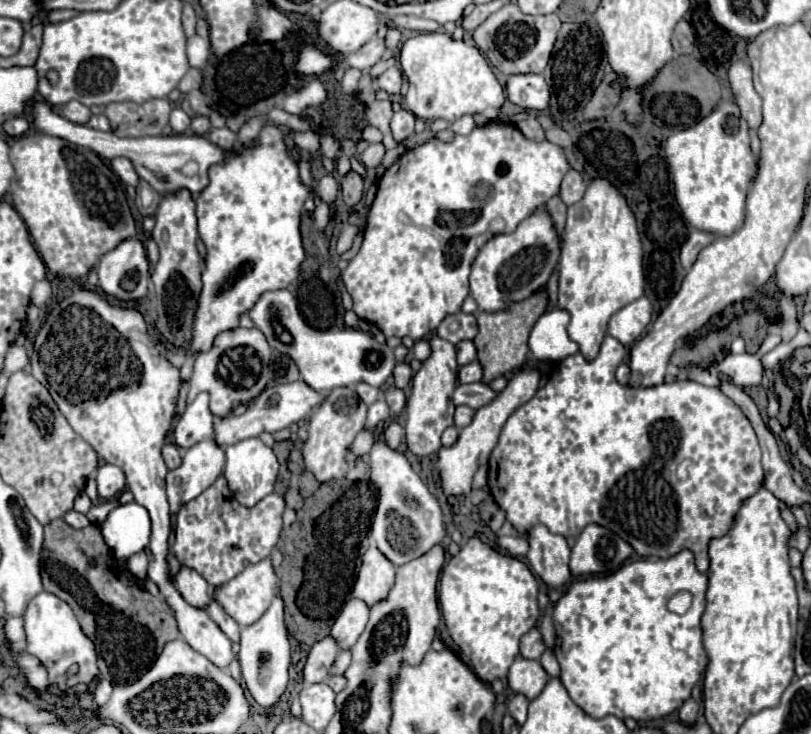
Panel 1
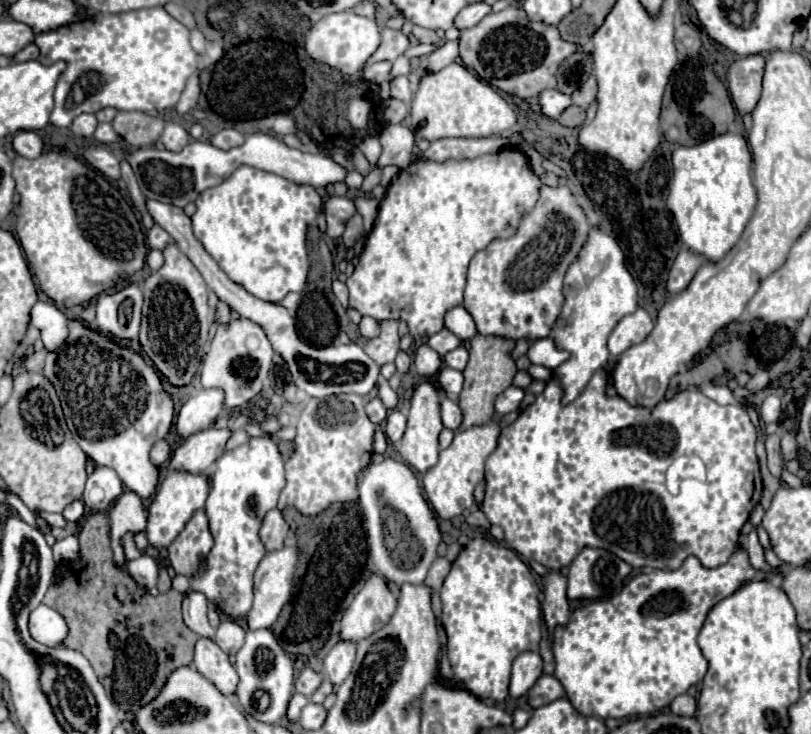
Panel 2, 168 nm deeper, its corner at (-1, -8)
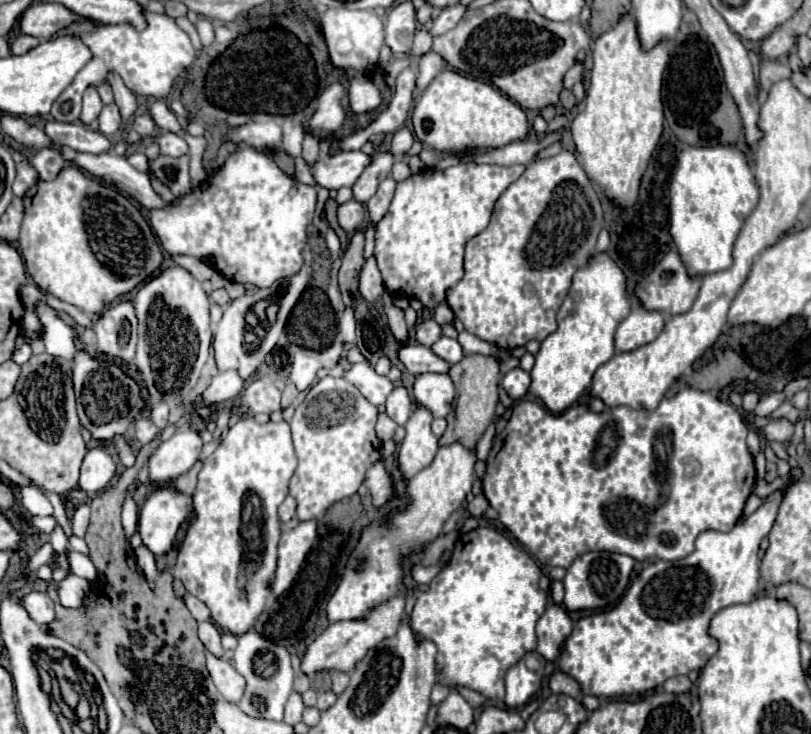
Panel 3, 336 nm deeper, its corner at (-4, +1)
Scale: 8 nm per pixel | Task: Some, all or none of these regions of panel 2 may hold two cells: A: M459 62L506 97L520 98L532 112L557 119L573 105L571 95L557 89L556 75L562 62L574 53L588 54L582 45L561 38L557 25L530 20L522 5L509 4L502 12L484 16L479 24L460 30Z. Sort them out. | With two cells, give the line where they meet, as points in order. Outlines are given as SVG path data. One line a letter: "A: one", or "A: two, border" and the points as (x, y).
A: two, border (556, 89), (544, 89), (539, 94), (538, 100), (541, 113)

